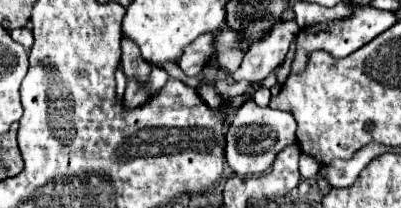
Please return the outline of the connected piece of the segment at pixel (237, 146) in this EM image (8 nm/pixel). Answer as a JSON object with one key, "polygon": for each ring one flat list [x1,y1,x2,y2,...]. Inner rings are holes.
{"polygon":[[246,101,234,115,228,133,226,133,226,161,240,177,254,177,264,171,262,167,270,167,274,157,286,147,296,143,296,121,292,113,270,109,270,107,258,107,254,101]]}

